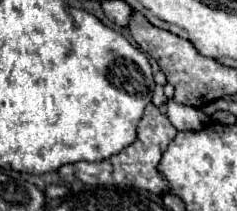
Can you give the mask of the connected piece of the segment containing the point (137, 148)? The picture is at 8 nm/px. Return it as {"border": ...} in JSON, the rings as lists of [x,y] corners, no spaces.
{"border":[[[152,103],[146,105],[144,109],[144,117],[138,125],[138,137],[132,145],[128,145],[124,151],[120,151],[118,155],[102,161],[102,163],[72,163],[72,165],[64,165],[58,169],[58,177],[62,181],[82,181],[82,183],[92,183],[92,185],[128,185],[128,187],[138,187],[138,189],[146,189],[154,195],[166,195],[170,193],[170,185],[166,181],[166,177],[160,173],[158,163],[164,155],[164,149],[174,141],[176,137],[176,127],[168,121],[168,117]]]}

